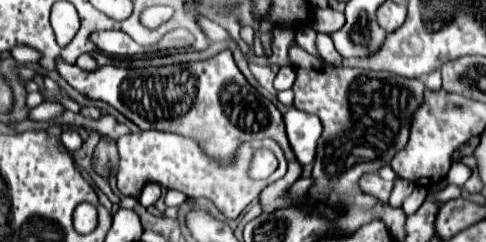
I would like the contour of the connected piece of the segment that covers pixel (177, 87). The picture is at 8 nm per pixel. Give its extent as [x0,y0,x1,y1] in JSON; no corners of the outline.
[58,51,310,213]

